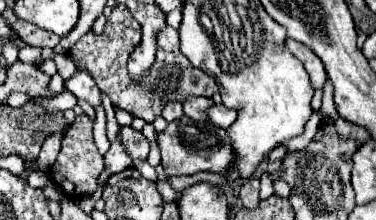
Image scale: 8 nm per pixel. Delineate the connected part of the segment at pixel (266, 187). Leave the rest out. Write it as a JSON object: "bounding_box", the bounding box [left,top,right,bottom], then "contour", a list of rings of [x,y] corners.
{"bounding_box":[259,170,281,200],"contour":[[[277,170],[273,176],[269,176],[267,172],[261,176],[261,194],[259,194],[261,200],[265,200],[267,196],[273,194],[273,182],[279,180],[279,178],[281,178],[281,170]]]}

